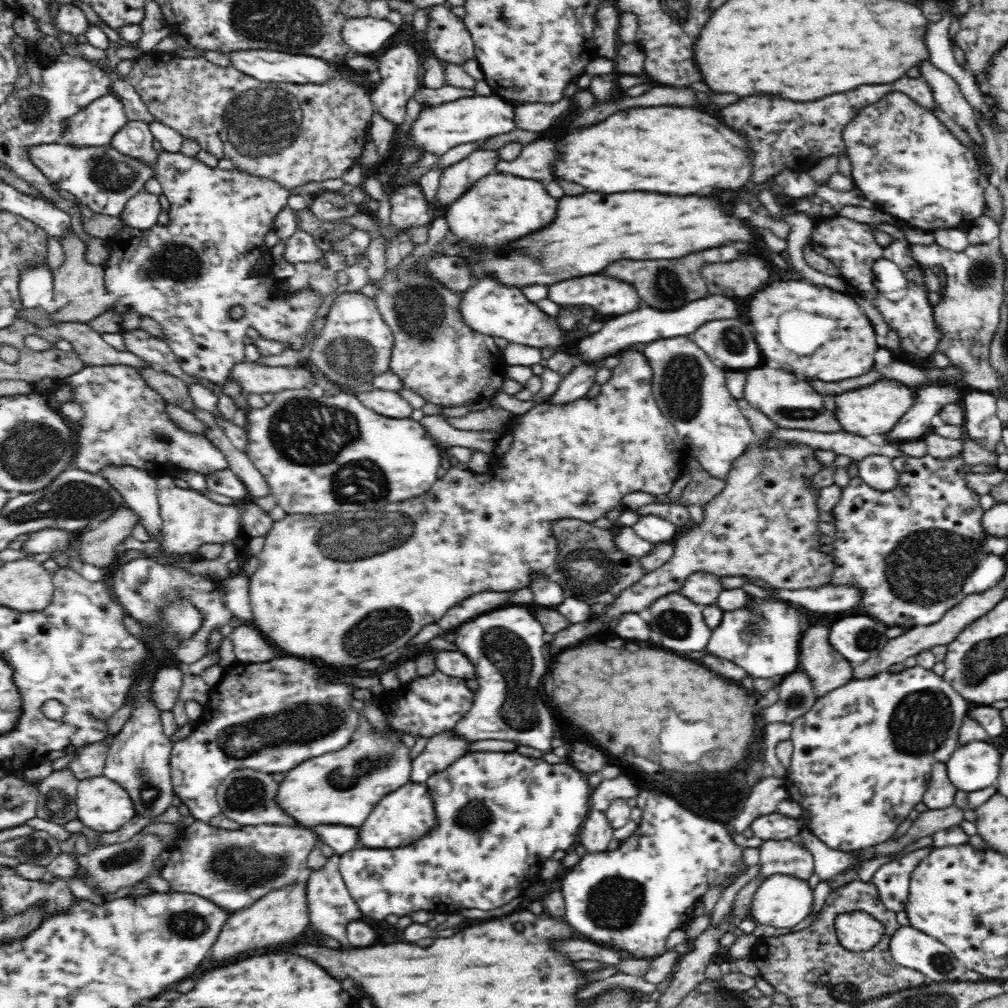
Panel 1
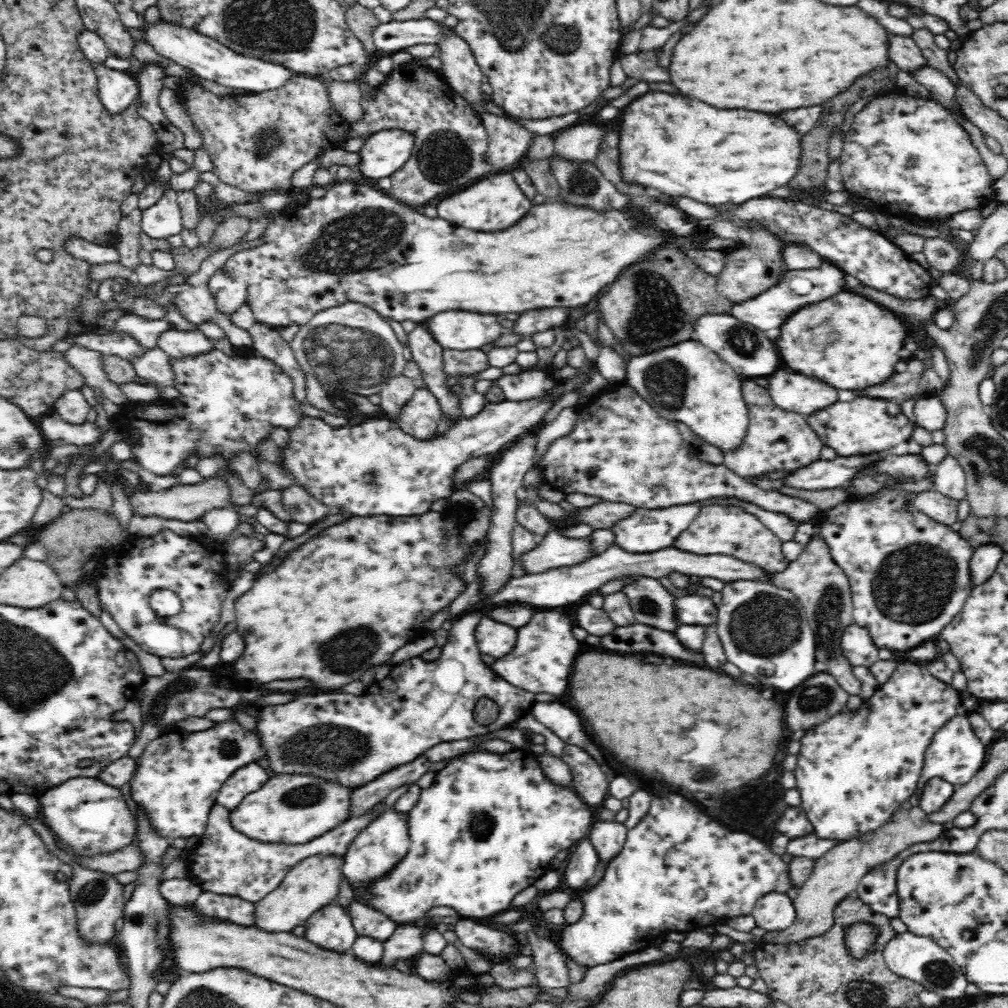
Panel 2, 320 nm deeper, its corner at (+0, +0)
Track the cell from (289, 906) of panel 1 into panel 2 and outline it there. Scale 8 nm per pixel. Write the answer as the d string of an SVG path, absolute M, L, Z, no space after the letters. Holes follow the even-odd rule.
M314 854L294 864L280 886L262 898L256 906L256 927L268 932L291 932L303 926L316 911L337 901L343 879L344 856Z

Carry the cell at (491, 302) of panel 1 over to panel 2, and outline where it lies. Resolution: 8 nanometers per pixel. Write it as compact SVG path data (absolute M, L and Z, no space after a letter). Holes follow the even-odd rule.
M439 312L424 327L430 331L436 344L450 350L474 350L494 342L504 334L496 315L472 312Z

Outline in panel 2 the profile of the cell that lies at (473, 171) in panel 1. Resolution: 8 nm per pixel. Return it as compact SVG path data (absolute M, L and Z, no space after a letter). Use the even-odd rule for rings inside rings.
M487 111L480 115L481 123L488 137L487 155L489 161L495 164L495 172L502 170L502 168L506 168L506 166L516 164L524 154L527 154L528 148L530 148L530 145L533 143L533 138L535 137L534 133L524 129L524 127L516 123L513 118L501 112L489 113Z

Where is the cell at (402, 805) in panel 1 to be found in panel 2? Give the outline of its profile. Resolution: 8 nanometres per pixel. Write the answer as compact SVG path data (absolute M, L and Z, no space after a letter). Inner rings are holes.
M388 808L377 816L349 844L344 856L343 878L350 883L356 894L356 901L368 898L368 888L376 881L383 879L407 855L411 842L408 834L407 817Z

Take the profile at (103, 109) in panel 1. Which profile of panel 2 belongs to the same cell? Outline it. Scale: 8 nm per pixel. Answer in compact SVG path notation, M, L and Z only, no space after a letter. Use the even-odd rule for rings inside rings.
M105 65L95 68L99 97L108 112L118 114L126 110L139 98L138 80L130 72L107 68Z

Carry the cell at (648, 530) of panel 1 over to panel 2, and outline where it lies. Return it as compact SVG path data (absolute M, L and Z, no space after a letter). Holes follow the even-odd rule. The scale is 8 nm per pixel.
M683 504L668 508L646 509L634 508L626 518L612 524L610 529L614 534L614 546L622 548L631 554L657 552L674 545L681 532L684 532L700 512L700 504Z

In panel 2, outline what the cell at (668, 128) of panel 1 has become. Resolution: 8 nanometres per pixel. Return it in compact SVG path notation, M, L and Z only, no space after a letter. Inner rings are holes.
M648 90L644 96L637 97L627 107L624 108L624 124L620 124L620 164L622 164L622 176L624 180L632 182L632 184L640 184L644 188L656 188L658 192L664 192L668 196L688 196L694 198L698 202L704 204L740 204L746 202L750 198L758 198L764 196L780 186L786 186L796 173L798 166L801 164L800 156L802 156L800 138L798 132L794 128L790 128L790 124L786 124L782 118L778 118L776 114L764 114L764 112L748 112L748 110L718 110L714 106L702 104L698 100L690 100L686 96L680 94L666 94L666 92L656 92L656 90Z

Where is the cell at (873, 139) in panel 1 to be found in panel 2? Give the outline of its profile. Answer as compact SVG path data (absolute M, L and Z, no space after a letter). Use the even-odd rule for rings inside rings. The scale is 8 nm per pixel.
M897 90L873 97L871 101L855 115L853 123L843 139L843 149L839 160L841 161L840 168L844 188L850 194L851 199L864 205L872 206L877 211L882 212L885 216L894 215L906 218L911 214L912 216L920 216L926 221L930 221L948 218L948 216L952 216L952 214L958 212L978 209L988 200L994 199L994 180L992 180L979 150L974 146L971 136L959 123L959 120L954 118L952 112L934 99L910 96Z

